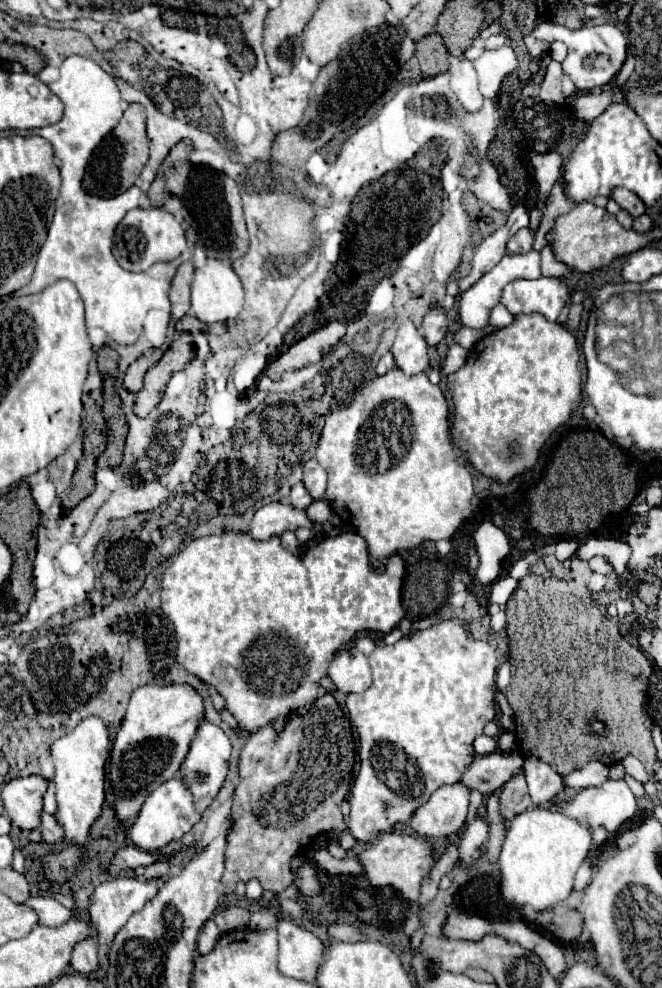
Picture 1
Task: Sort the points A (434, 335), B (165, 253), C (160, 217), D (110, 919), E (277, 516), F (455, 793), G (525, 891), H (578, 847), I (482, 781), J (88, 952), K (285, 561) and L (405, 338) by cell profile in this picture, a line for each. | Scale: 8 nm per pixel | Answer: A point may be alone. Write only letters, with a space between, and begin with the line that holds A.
A
B C
D
E
F
G H
I
J
K
L

